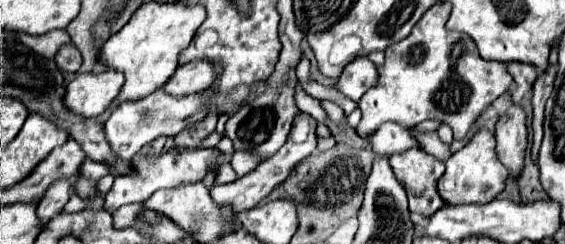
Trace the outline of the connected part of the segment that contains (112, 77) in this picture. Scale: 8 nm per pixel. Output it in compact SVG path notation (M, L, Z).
M119 70L79 74L69 82L65 106L69 106L75 114L83 114L85 118L99 116L115 104L119 86L123 86L123 74Z

